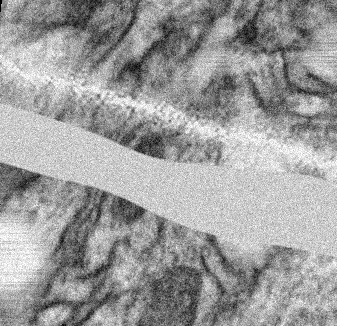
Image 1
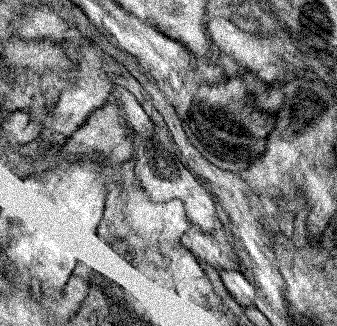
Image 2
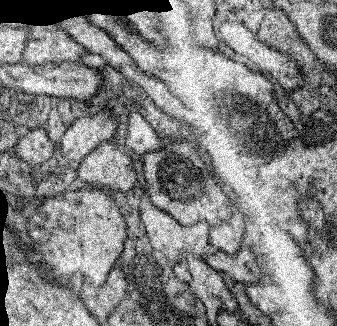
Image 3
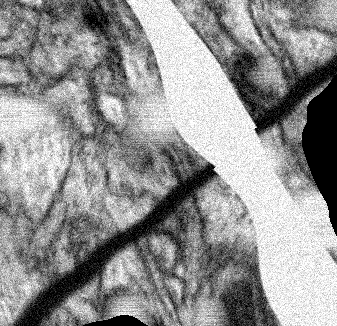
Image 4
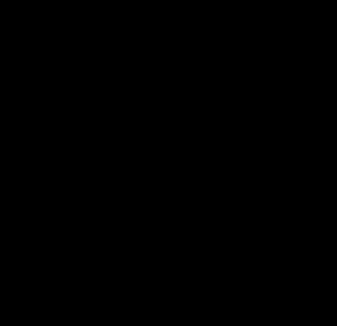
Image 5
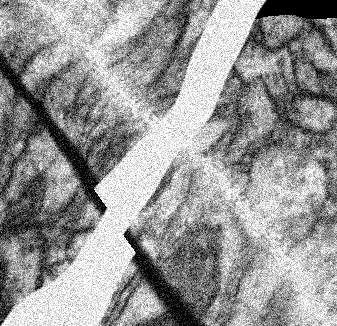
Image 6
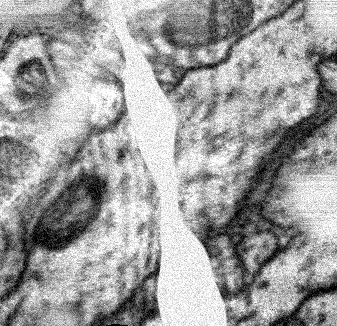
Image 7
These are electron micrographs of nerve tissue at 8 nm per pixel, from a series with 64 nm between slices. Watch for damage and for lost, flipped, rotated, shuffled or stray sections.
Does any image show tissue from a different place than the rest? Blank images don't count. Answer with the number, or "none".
7

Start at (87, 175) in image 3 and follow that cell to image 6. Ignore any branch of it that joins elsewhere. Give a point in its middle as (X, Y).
(257, 116)

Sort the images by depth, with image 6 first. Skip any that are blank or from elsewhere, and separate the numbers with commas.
6, 1, 4, 2, 3

